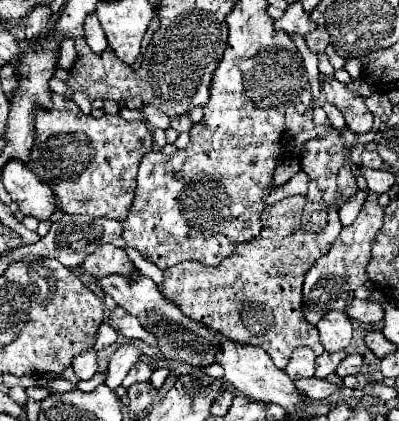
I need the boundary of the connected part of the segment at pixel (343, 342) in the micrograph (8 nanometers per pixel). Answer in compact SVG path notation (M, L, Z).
M329 311L317 323L317 331L321 335L321 343L327 351L341 351L349 345L353 335L351 319L341 311Z

